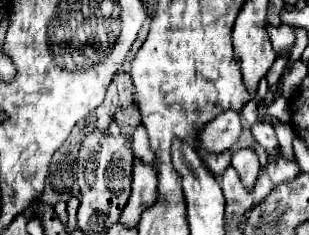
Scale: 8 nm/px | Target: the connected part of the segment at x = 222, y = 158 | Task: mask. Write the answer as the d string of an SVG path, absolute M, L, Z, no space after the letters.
M204 153L204 163L216 177L222 177L224 169L230 165L230 153Z

